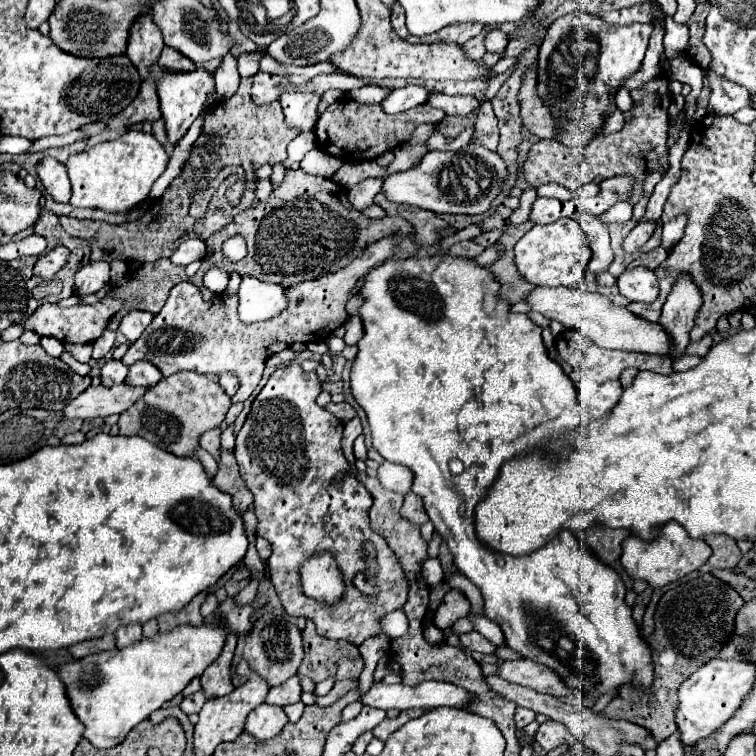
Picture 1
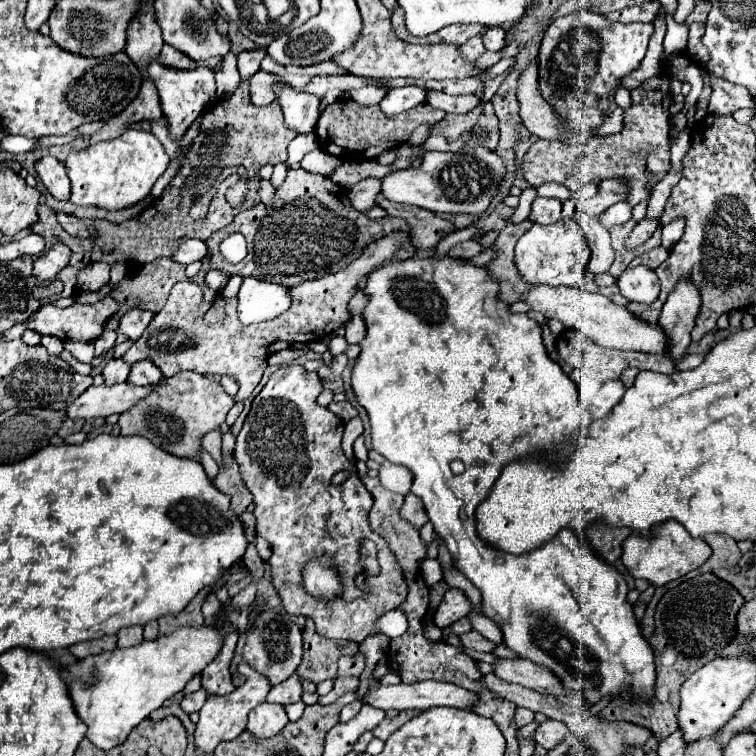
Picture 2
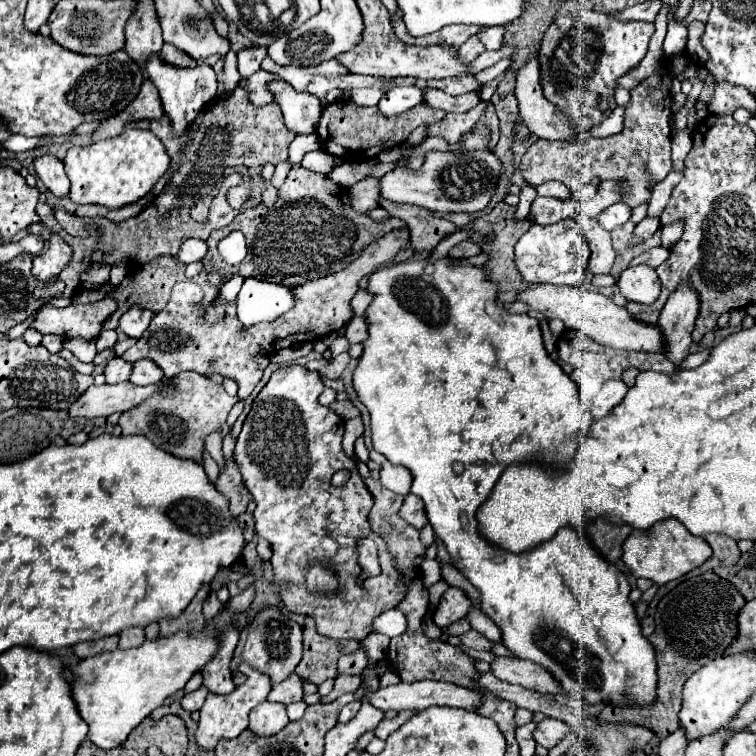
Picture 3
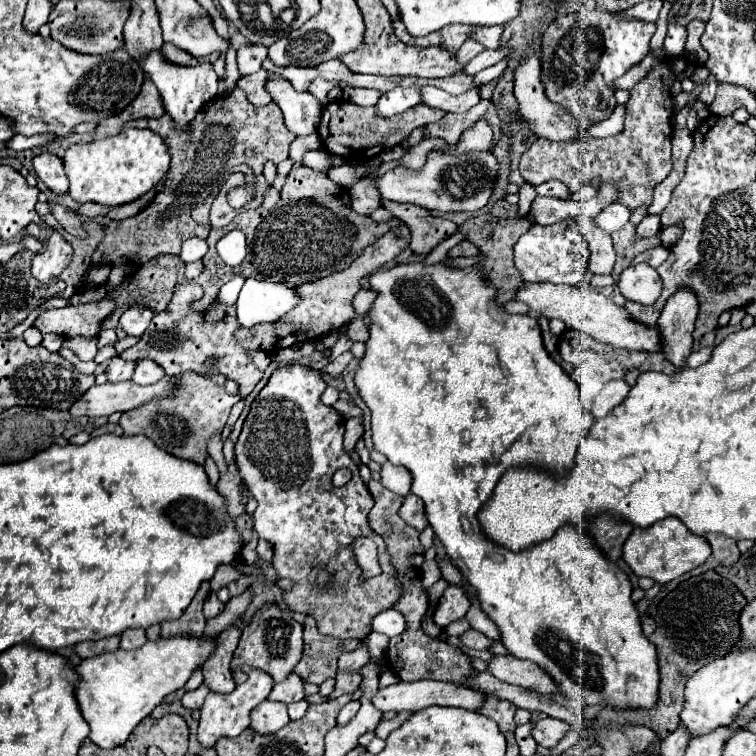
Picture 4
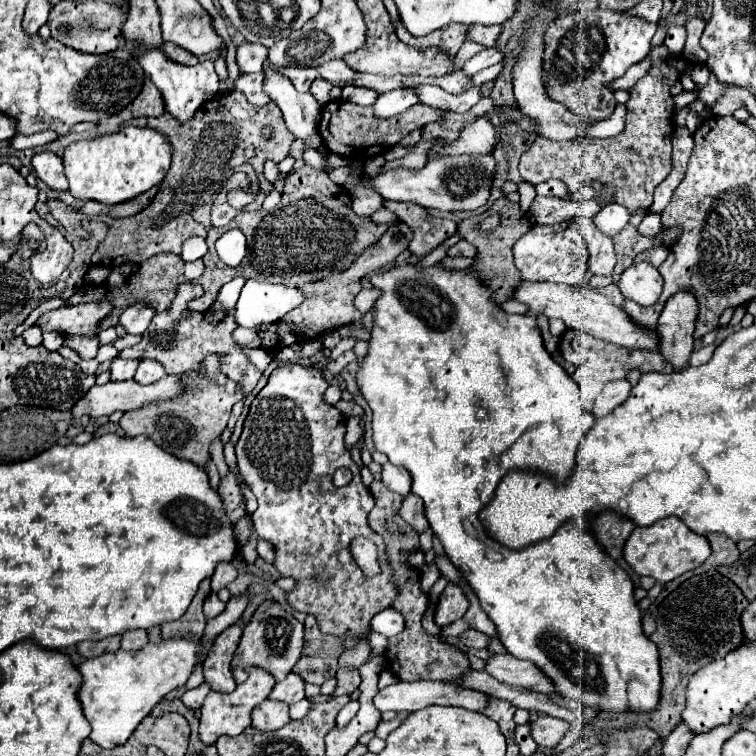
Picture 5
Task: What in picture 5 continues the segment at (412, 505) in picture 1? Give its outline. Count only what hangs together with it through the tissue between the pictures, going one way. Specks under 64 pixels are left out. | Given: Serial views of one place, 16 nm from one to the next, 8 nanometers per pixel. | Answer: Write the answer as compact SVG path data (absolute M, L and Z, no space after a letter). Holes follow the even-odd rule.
M408 494L400 508L400 518L404 518L406 524L410 524L416 532L424 532L428 528L428 520L424 516L424 504L418 496Z

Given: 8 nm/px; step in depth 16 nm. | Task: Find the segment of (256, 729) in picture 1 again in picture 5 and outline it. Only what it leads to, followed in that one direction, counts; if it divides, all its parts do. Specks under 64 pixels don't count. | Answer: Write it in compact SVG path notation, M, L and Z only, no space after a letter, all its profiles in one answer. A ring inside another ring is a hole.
M264 700L252 710L252 728L258 732L274 732L290 722L288 704L280 704L274 700Z

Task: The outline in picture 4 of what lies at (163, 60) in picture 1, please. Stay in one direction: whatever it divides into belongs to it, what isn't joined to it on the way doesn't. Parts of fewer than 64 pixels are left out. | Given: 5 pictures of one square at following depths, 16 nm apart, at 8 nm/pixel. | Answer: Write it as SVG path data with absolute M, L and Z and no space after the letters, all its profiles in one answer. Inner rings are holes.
M164 44L160 52L162 52L164 60L168 60L172 64L180 64L180 66L196 66L198 64L196 58L188 56L188 52L184 52L184 50L180 50L180 48L172 46L172 44Z

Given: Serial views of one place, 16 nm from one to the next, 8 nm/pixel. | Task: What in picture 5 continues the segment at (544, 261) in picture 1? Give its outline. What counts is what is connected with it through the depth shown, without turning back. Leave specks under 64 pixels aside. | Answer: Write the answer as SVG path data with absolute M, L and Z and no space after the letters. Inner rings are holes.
M566 220L552 226L532 226L516 244L514 244L514 262L524 280L532 282L562 282L578 286L588 272L588 246L582 238L578 224Z

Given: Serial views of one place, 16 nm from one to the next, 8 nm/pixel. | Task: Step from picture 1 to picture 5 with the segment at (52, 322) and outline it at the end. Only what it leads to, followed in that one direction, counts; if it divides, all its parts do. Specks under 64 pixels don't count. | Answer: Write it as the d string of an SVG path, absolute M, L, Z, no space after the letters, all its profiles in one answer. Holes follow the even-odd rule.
M102 300L94 304L76 304L58 310L44 312L36 326L42 332L58 332L62 336L96 336L98 324L104 316L110 314L112 302Z

